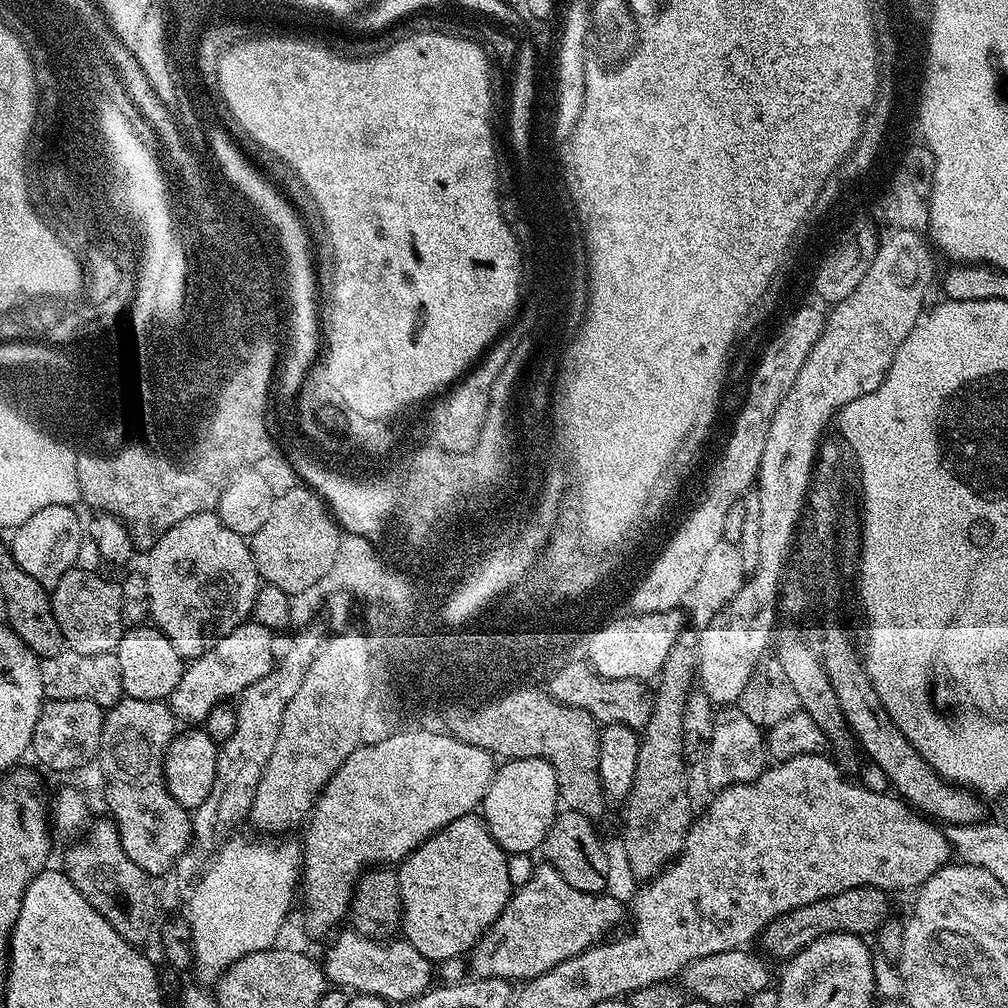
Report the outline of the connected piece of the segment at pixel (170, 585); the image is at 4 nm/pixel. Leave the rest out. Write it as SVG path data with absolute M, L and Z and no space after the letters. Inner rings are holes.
M215 511L199 512L182 522L178 522L173 528L166 529L162 535L156 537L154 543L147 549L146 555L148 555L148 568L146 567L148 610L151 623L159 628L162 634L166 634L166 638L170 638L170 642L174 642L174 650L178 650L180 656L195 658L202 655L218 643L224 635L230 634L235 627L247 621L253 615L256 595L260 592L262 581L260 579L260 571L256 568L256 563L252 557L252 549L249 541L243 535L235 533L234 530L230 530L228 526L224 525Z

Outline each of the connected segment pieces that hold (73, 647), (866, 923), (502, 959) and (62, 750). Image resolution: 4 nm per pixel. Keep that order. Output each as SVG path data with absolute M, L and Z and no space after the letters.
M77 566L66 574L62 574L58 586L51 589L50 595L54 618L58 618L58 630L62 630L62 638L67 651L78 654L115 652L126 631L126 625L122 618L122 590L115 579L107 580L106 577L99 576L96 572L87 572L83 566Z
M851 888L842 890L830 898L818 898L806 906L798 906L778 918L774 918L758 937L759 951L773 961L787 962L797 956L810 942L835 932L849 932L861 938L879 933L880 927L893 915L889 893L883 888Z
M541 863L541 868L532 872L532 877L524 885L517 887L508 899L508 905L502 910L502 914L494 923L481 934L480 941L472 947L470 959L472 968L477 977L497 976L509 982L527 982L535 976L542 975L546 970L566 962L566 958L574 958L582 954L593 944L599 944L609 935L608 932L620 919L625 919L626 908L619 904L609 894L598 892L583 892L574 890L558 870L554 870L551 864Z
M48 700L38 714L38 726L34 726L32 735L30 752L36 755L35 763L45 764L52 772L72 772L91 765L99 754L104 716L105 709L94 702Z

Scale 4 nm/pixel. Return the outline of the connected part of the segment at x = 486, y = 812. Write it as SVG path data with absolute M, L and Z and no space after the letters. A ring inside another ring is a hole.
M540 756L506 760L492 776L488 792L484 796L482 819L498 846L505 852L532 852L535 848L537 851L544 843L560 803L560 787L556 781L556 771L550 762Z

